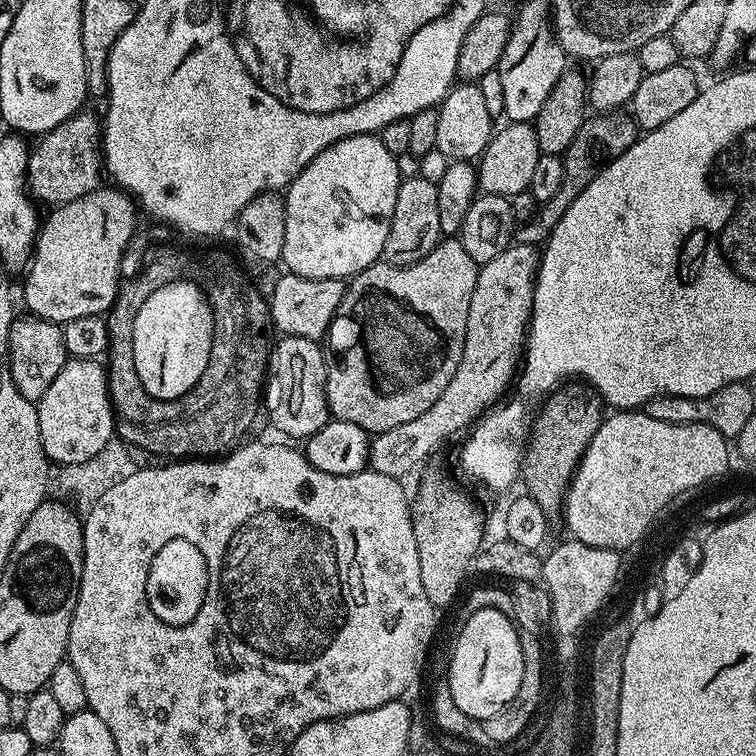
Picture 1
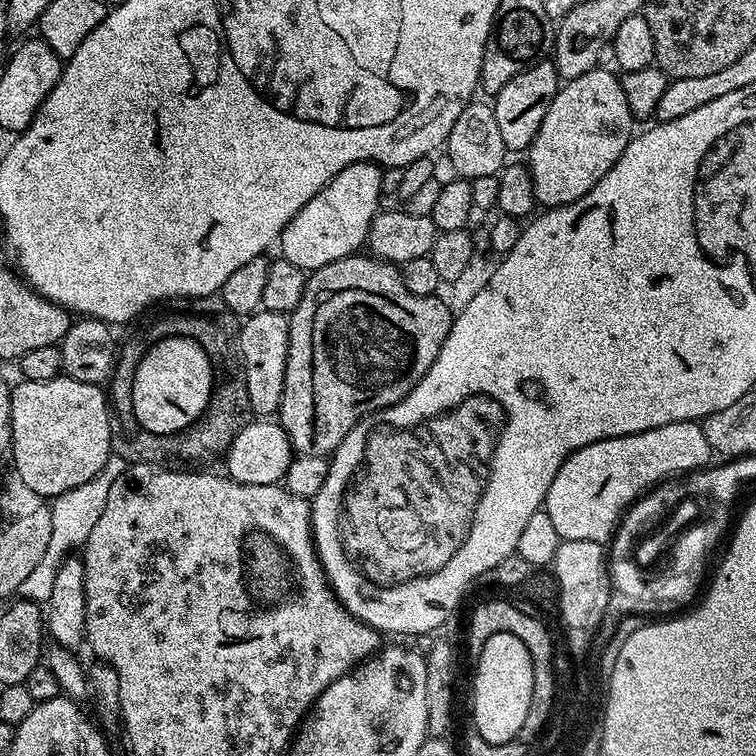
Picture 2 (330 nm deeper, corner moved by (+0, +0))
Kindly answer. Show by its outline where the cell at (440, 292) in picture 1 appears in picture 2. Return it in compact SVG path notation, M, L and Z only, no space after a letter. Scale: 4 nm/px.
M353 254L341 260L335 260L326 266L315 269L307 277L302 302L298 302L298 306L288 316L286 382L284 383L284 393L278 413L278 423L287 434L288 441L291 442L295 453L301 456L331 457L332 453L336 451L336 447L346 438L346 434L350 434L352 427L362 417L369 416L370 413L383 408L393 408L399 400L406 398L406 394L410 394L410 390L414 390L414 386L428 373L430 366L434 366L434 362L442 350L442 342L446 342L446 338L452 329L453 309L448 309L439 298L440 296L436 294L432 296L412 294L407 289L403 271L397 265L387 260L377 260L371 254Z

